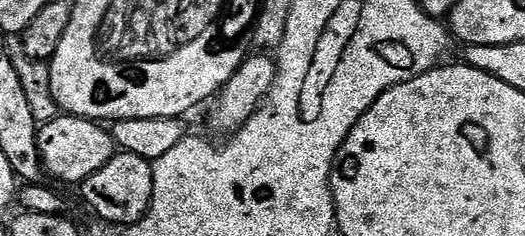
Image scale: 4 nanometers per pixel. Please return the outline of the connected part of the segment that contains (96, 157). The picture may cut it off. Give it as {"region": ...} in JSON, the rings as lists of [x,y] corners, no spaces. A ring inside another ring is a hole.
{"region":[[[62,113],[37,131],[37,147],[44,169],[61,182],[82,184],[99,172],[115,155],[112,133],[100,121]]]}

